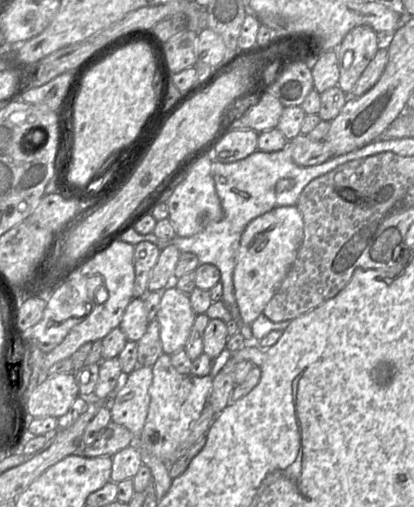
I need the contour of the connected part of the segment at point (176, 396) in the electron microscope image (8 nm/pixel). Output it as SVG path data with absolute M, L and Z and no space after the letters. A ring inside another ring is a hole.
M162 354L152 366L153 381L149 388L148 414L140 436L132 444L139 448L140 456L141 452L152 453L164 462L173 457L209 403L213 380L211 375L197 377L179 373L173 367L170 356Z

